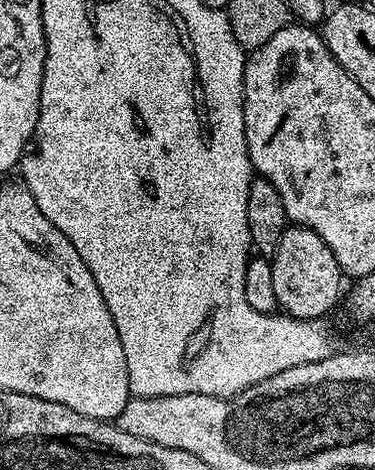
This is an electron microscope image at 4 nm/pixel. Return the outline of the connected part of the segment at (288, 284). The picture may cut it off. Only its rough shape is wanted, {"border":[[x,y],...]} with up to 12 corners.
{"border":[[289,225],[270,256],[279,310],[320,321],[342,272],[314,229]]}

